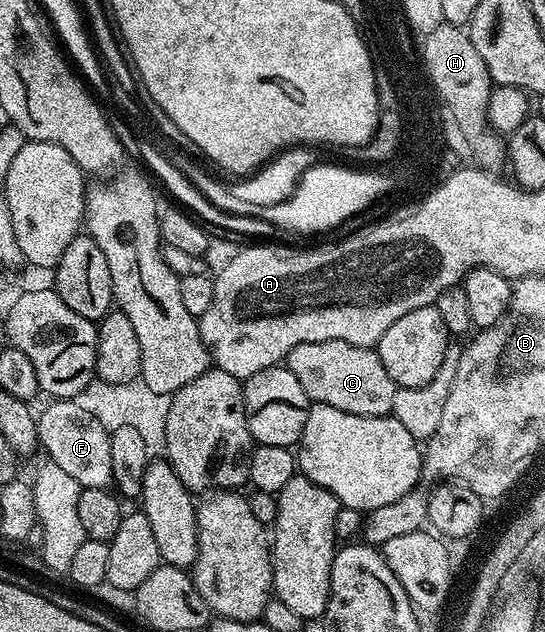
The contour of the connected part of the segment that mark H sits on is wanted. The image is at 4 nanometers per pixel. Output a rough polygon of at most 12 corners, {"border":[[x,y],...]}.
{"border":[[461,25],[421,41],[430,80],[470,142],[498,171],[507,143],[488,122],[494,85]]}

